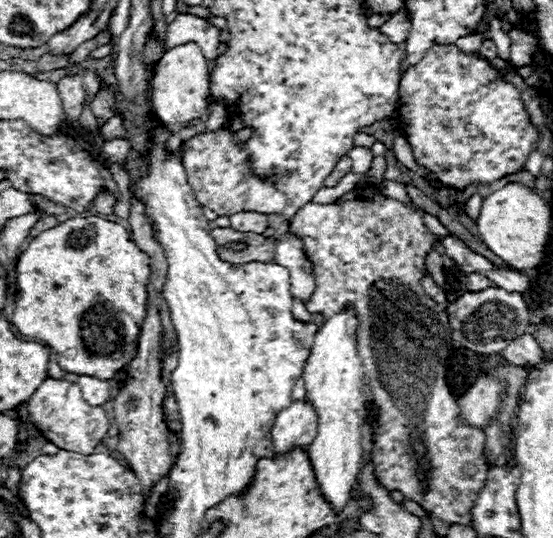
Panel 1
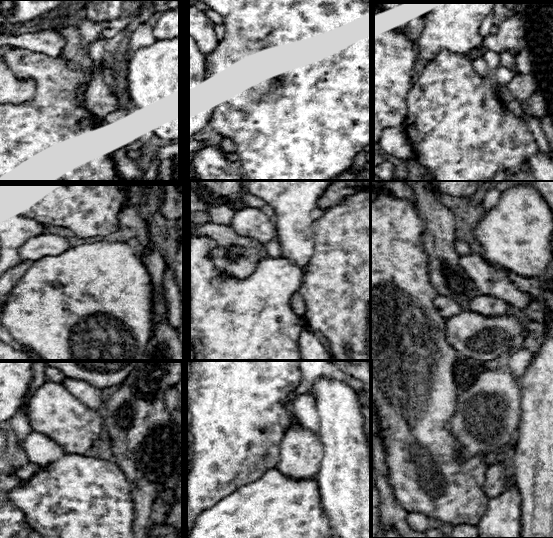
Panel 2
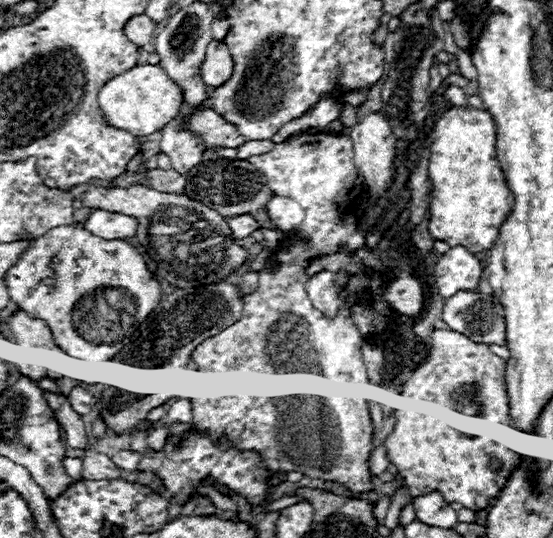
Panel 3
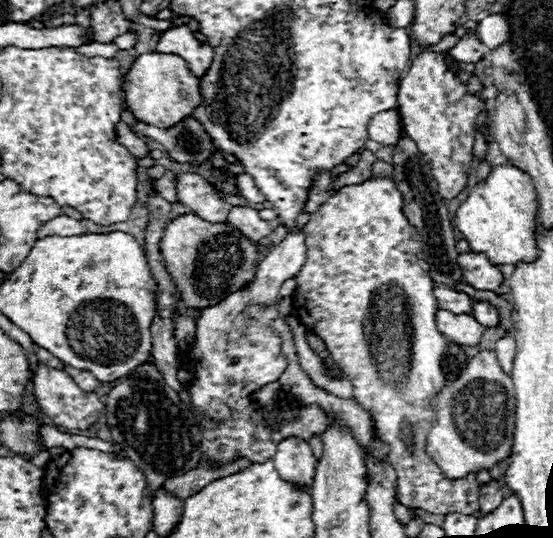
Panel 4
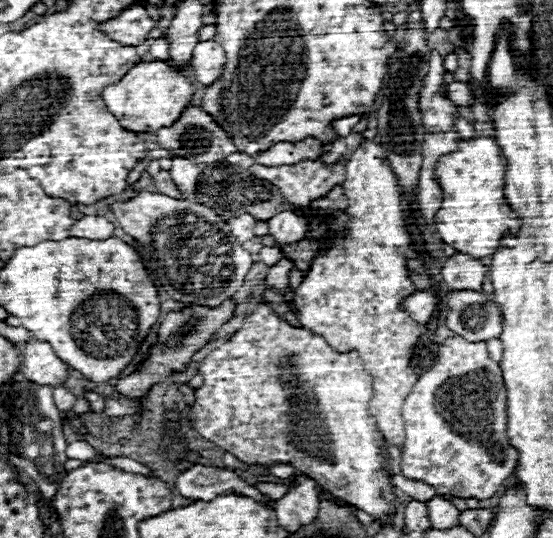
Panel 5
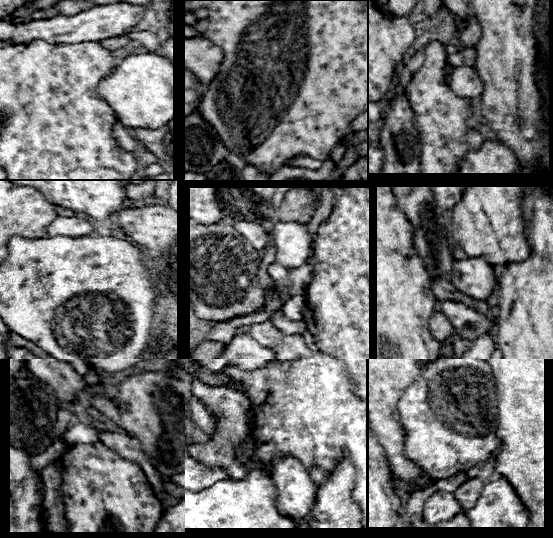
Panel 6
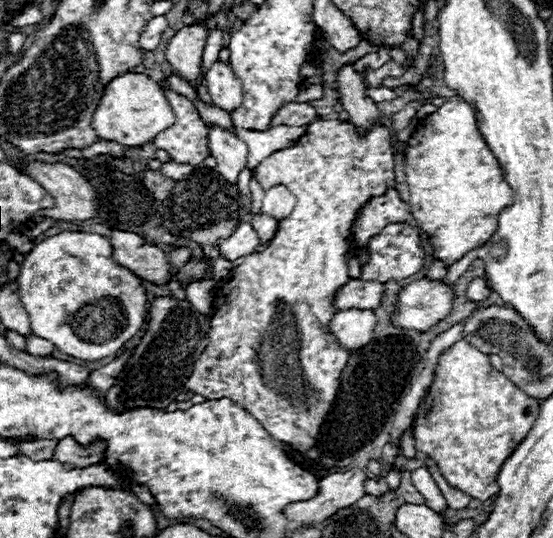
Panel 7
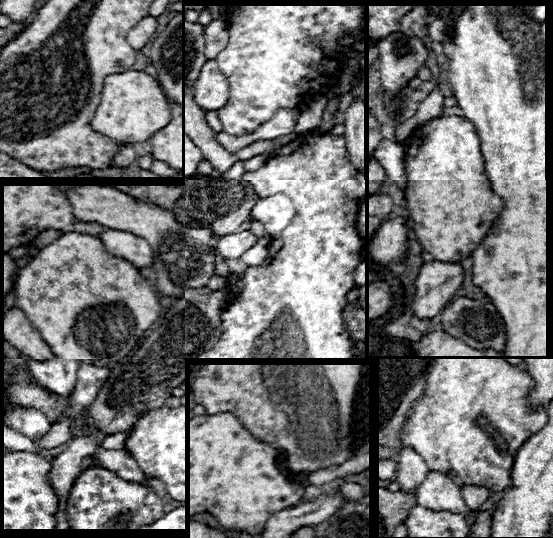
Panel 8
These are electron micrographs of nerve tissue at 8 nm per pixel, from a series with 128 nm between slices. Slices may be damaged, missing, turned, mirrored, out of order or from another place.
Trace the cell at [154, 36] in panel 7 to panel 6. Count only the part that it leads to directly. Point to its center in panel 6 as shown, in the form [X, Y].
[111, 21]

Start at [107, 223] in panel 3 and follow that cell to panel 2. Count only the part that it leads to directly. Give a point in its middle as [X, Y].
[35, 248]

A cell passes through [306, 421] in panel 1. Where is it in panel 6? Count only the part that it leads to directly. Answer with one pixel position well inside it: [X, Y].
[295, 492]

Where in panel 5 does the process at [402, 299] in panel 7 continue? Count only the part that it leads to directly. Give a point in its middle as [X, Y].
[461, 273]

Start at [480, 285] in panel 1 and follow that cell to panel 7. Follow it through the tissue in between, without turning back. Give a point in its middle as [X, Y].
[474, 422]

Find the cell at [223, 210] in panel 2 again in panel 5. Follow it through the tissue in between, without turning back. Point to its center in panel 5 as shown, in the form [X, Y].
[184, 173]

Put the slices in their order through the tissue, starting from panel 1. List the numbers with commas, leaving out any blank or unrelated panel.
1, 2, 4, 6, 5, 3, 8, 7

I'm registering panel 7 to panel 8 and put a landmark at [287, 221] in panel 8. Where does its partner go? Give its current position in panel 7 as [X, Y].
[289, 221]

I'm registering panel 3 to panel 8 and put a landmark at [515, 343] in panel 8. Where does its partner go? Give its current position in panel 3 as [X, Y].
[525, 344]

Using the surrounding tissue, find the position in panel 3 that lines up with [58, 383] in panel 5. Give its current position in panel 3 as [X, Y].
[56, 391]

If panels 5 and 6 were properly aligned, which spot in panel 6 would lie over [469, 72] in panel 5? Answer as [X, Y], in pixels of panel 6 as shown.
[467, 66]

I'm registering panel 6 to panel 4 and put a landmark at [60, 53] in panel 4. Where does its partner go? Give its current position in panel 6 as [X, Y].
[47, 51]

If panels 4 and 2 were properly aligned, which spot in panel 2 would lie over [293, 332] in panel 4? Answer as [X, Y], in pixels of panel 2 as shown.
[297, 343]

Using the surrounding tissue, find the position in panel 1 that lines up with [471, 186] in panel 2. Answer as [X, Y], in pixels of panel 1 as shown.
[458, 173]

